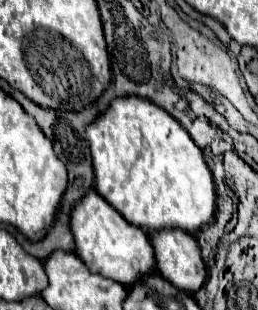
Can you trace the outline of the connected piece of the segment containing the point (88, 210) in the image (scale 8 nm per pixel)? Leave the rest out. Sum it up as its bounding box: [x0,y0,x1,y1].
[70,189,154,285]

